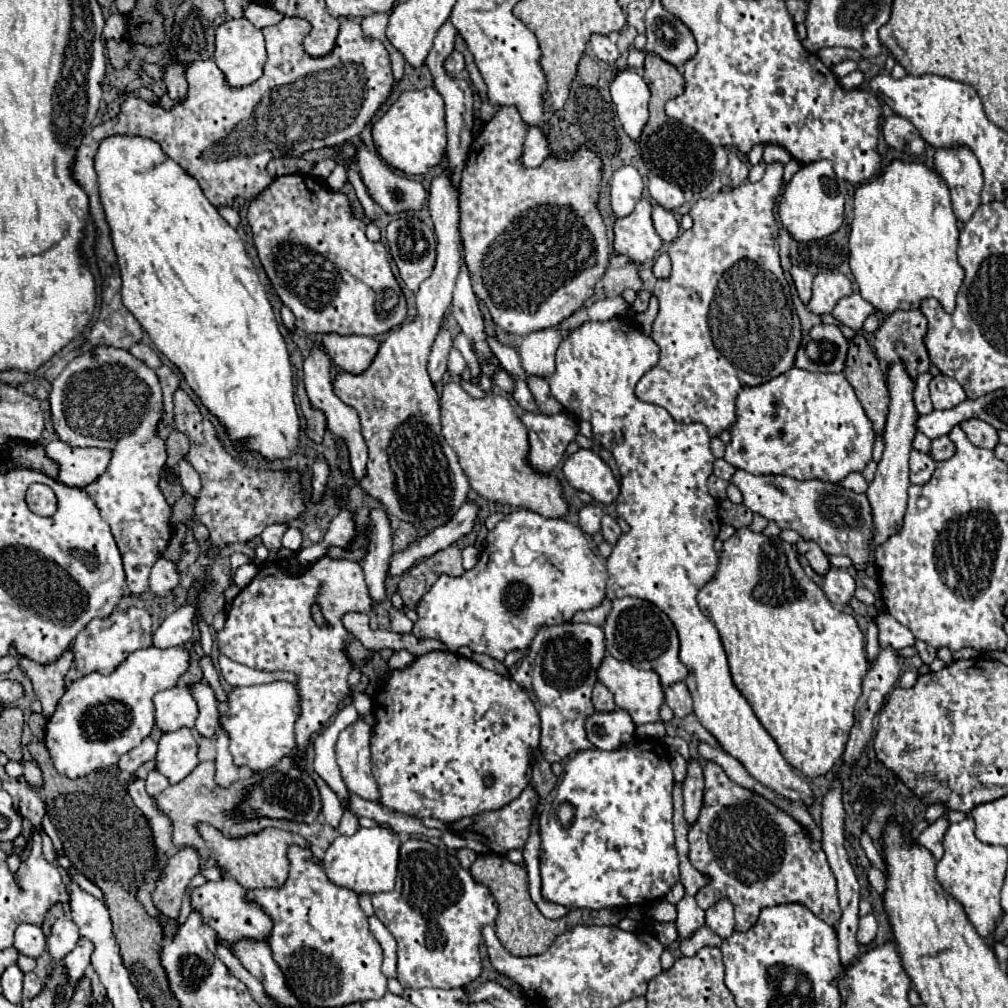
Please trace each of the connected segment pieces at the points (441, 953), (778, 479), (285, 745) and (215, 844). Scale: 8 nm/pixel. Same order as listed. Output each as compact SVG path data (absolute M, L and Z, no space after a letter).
M407 840L399 850L397 886L391 892L379 892L371 896L375 916L385 924L397 942L397 968L403 988L463 988L481 974L481 928L493 924L499 910L487 886L477 884L469 870L465 870L455 854L435 848L425 840Z
M735 470L731 482L741 490L743 504L763 514L767 520L775 520L779 528L797 530L805 540L817 542L825 554L843 554L853 560L853 566L864 586L873 594L879 592L877 580L867 576L864 570L871 564L871 542L875 534L871 504L865 494L847 490L835 482L823 480L795 480L781 474L755 476L745 470Z
M271 682L249 688L231 688L227 704L221 710L221 728L229 734L229 752L235 766L247 766L253 772L265 772L275 766L295 744L295 720L299 718L299 696L289 682Z
M199 822L197 830L201 838L205 840L207 848L211 850L211 856L215 858L217 866L225 870L227 876L235 878L247 890L281 886L287 880L287 846L291 844L307 846L307 842L299 834L291 834L279 828L263 828L261 832L249 834L243 838L227 838L215 826L205 822Z

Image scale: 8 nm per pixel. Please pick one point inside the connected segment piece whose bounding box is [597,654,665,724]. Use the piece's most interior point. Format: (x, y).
(638, 691)

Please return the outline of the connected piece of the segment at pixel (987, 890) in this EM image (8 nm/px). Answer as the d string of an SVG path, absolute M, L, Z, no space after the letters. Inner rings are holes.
M967 818L959 824L951 824L945 834L943 848L945 848L945 854L937 862L937 880L947 894L951 894L957 902L961 902L977 934L987 938L989 934L995 932L997 922L1003 918L999 892L1001 892L1005 870L1007 870L1007 848L983 844L981 840L977 840L973 818Z

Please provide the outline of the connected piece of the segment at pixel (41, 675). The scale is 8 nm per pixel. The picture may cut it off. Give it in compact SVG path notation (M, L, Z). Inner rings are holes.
M67 650L57 662L41 666L31 662L29 658L19 660L19 668L29 676L35 696L43 706L43 716L51 718L55 712L55 702L63 696L65 690L65 674L73 664L73 650Z

